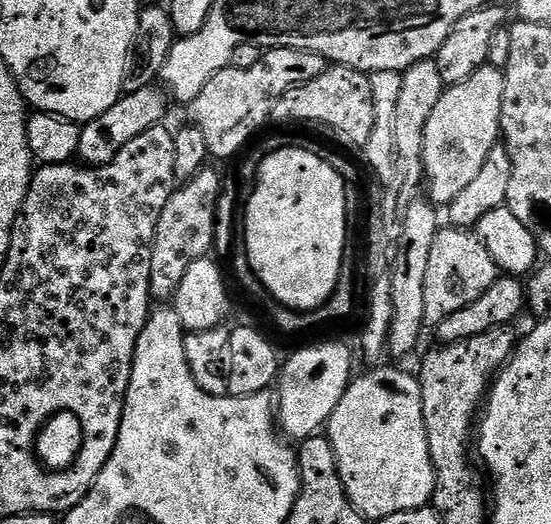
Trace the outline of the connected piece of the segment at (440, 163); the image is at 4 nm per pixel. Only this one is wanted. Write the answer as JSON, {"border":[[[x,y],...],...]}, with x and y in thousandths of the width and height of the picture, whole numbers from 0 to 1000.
{"border":[[[884,122],[860,135],[853,151],[811,164],[802,189],[795,189],[795,204],[780,212],[780,227],[773,227],[770,326],[775,374],[793,393],[813,393],[868,336],[882,296],[909,267],[913,172],[915,135]]]}

